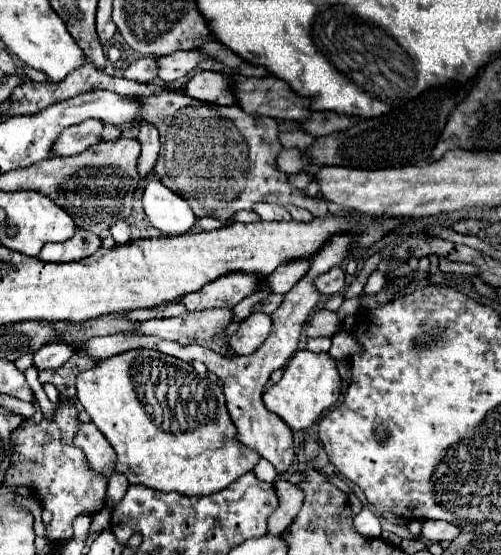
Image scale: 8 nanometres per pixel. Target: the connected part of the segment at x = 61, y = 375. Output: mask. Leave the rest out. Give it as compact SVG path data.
M74 355L70 361L66 361L60 369L56 369L54 373L40 371L40 383L52 383L62 397L72 399L76 395L74 389L74 379L82 369L90 369L94 365L94 359L88 355Z

